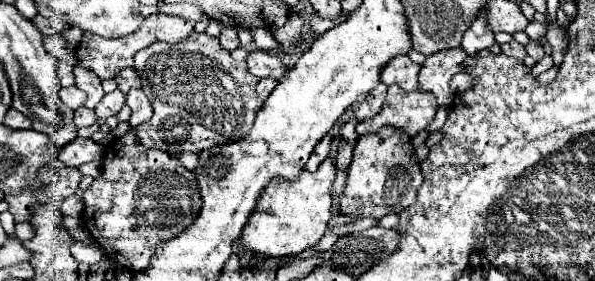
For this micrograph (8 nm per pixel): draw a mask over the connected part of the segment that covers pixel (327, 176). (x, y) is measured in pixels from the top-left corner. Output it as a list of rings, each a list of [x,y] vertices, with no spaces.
[[[325,160],[317,172],[307,172],[295,182],[273,182],[267,192],[261,194],[255,214],[251,214],[247,226],[241,234],[241,252],[249,250],[253,260],[281,258],[289,254],[299,254],[309,246],[315,246],[329,224],[331,218],[331,186],[335,180],[335,166]]]

